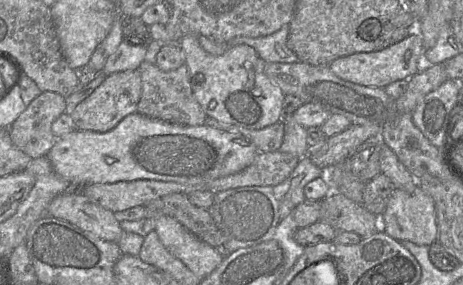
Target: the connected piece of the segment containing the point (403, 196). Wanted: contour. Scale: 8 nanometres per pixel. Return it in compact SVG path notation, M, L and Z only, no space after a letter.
M420 186L413 193L394 188L381 223L382 230L400 242L430 246L437 240L435 204Z

